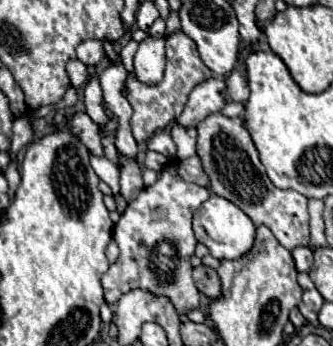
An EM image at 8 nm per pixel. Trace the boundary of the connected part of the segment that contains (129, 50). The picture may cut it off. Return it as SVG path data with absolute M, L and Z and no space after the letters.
M130 40L126 46L124 46L121 50L121 52L118 54L119 61L124 65L125 68L128 69L128 72L133 72L133 58L138 50L139 43Z

